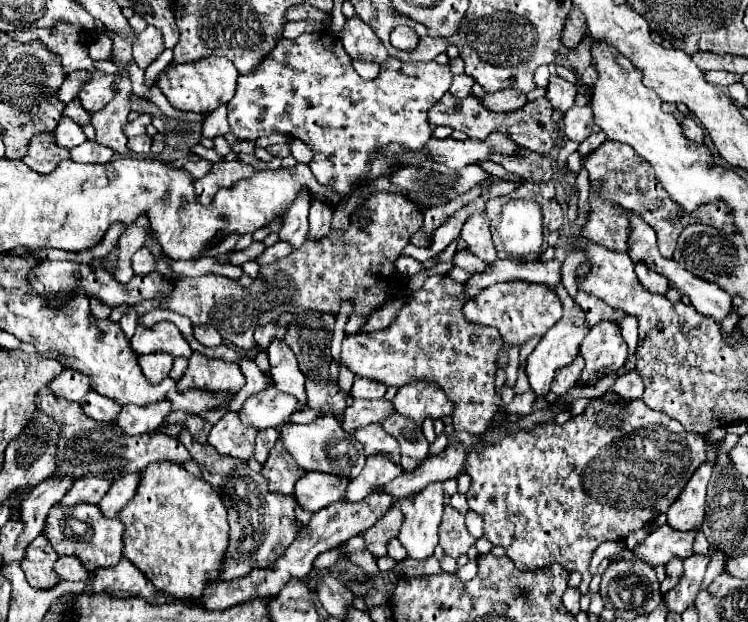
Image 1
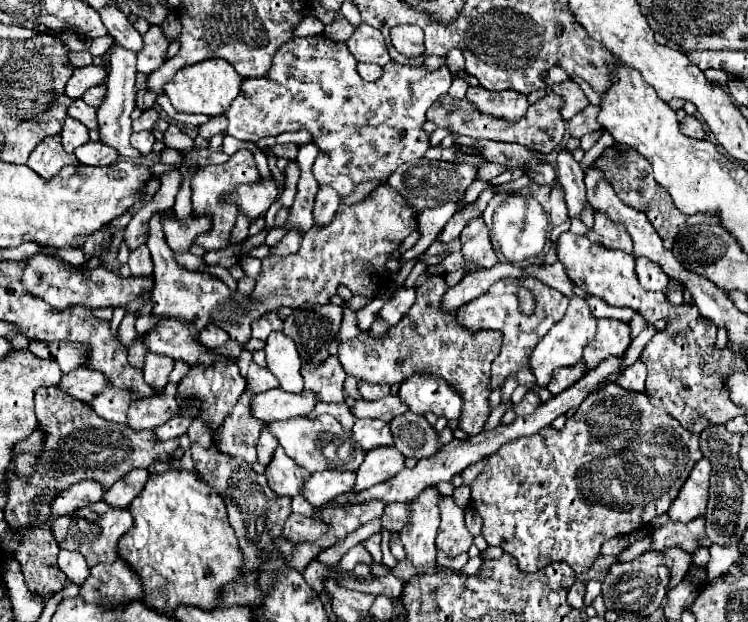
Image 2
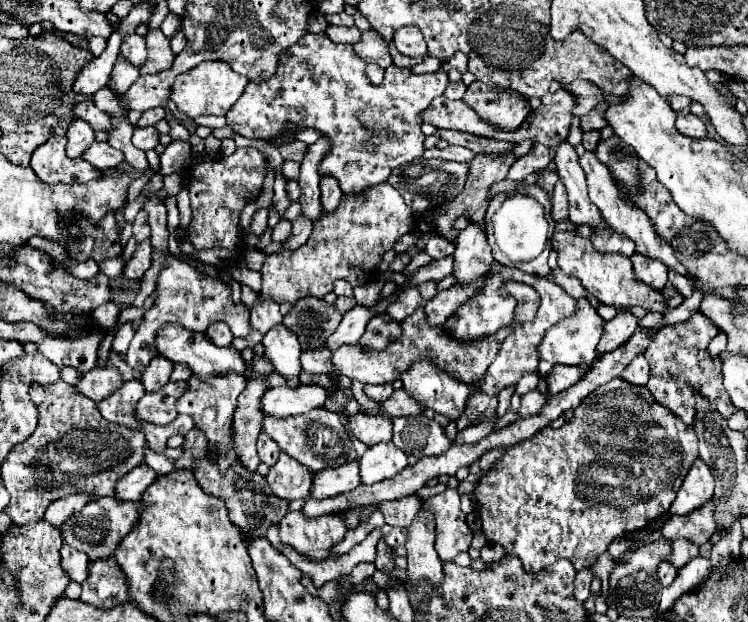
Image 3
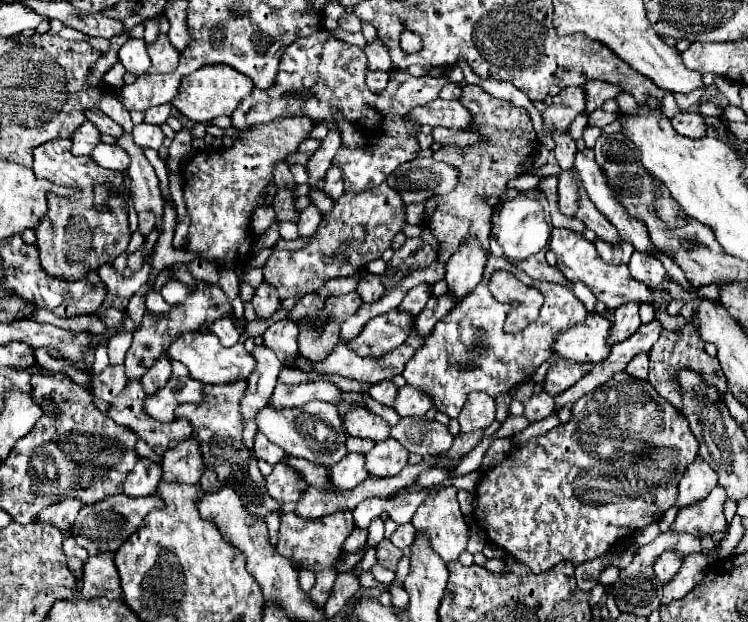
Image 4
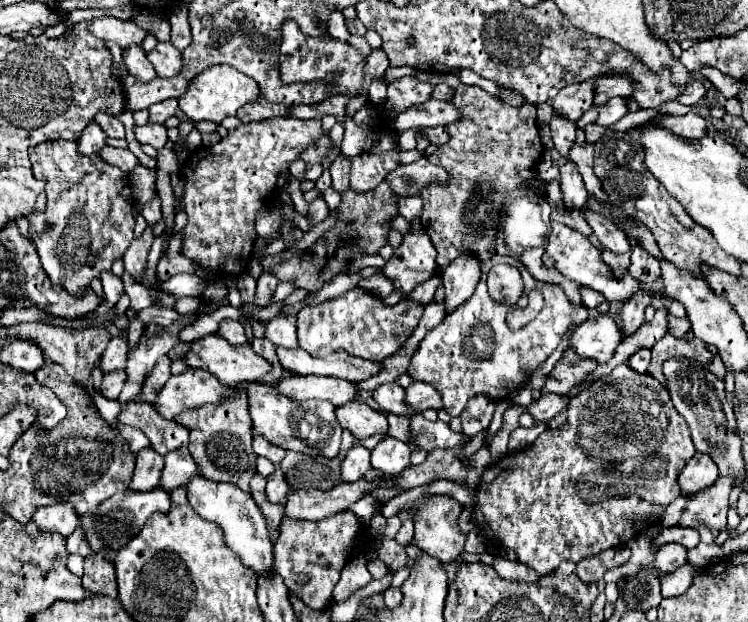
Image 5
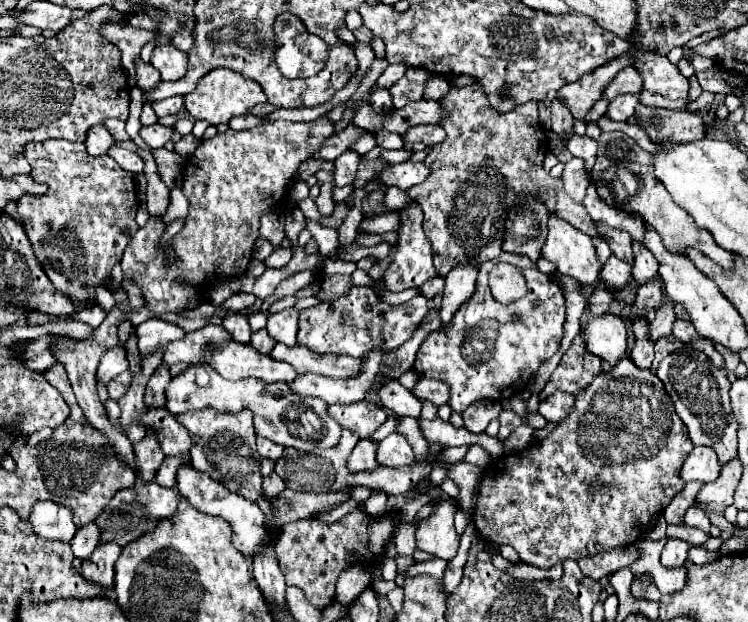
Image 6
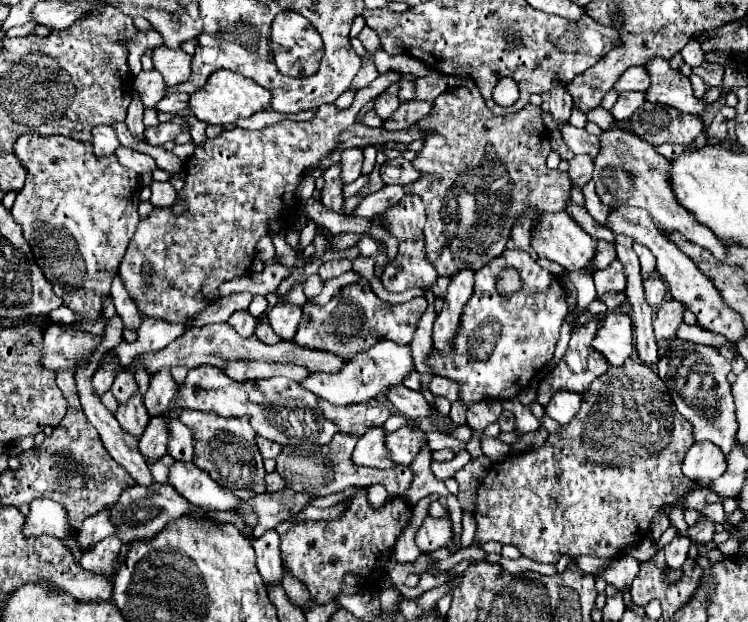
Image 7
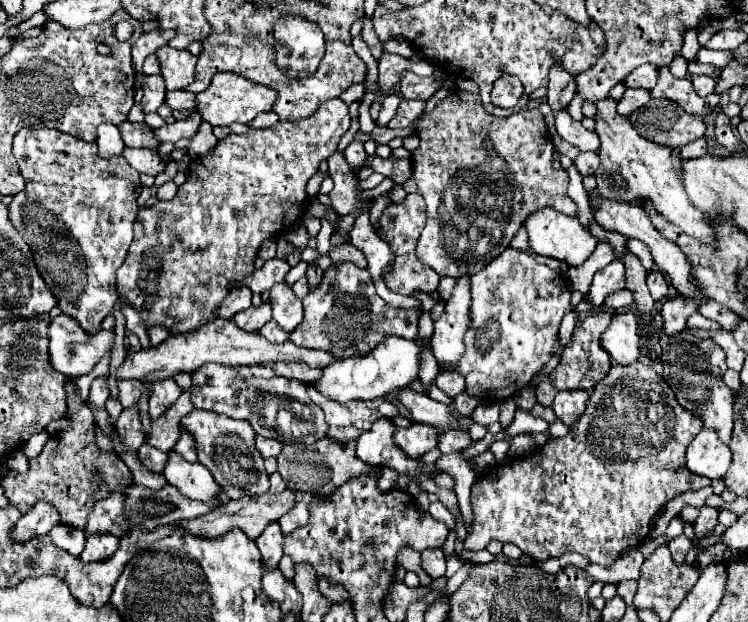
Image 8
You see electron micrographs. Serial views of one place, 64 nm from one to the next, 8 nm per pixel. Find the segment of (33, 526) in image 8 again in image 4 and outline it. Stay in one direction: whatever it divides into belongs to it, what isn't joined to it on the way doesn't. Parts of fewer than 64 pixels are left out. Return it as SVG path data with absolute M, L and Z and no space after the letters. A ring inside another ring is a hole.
M64 500L64 502L58 502L58 504L48 506L48 508L38 516L38 520L40 520L40 522L46 522L46 524L50 524L50 526L56 526L60 532L66 534L66 532L70 530L70 526L74 524L80 508L82 508L82 504L78 504L76 500Z

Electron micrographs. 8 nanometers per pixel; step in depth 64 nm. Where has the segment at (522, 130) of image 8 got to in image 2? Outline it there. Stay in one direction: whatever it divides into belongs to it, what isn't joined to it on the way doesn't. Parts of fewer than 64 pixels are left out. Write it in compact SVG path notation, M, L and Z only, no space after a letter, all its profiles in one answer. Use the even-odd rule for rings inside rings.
M470 86L466 92L466 98L478 106L480 112L506 118L510 122L516 122L524 116L528 110L528 100L524 94L516 90L502 90L502 92L490 92L482 86ZM484 162L478 166L478 180L492 180L494 176L502 174L506 168L500 166L500 164L494 164L494 162Z

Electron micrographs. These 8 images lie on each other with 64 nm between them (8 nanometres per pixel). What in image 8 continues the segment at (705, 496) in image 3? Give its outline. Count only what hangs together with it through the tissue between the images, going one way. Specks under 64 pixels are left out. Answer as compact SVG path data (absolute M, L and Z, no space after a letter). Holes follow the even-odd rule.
M702 430L686 450L686 468L710 480L722 478L730 466L732 452L720 442L716 432Z

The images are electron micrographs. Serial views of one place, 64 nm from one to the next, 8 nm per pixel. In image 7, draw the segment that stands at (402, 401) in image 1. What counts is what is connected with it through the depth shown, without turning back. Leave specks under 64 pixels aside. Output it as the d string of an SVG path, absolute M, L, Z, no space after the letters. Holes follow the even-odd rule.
M504 250L496 260L490 260L490 264L476 272L474 294L464 306L460 332L456 332L456 352L452 356L440 356L432 348L426 362L434 376L456 380L460 386L458 400L466 406L484 398L510 400L552 360L566 314L568 306L561 279L540 268L528 252ZM504 268L516 268L524 280L524 288L510 298L500 298L496 292L496 278Z

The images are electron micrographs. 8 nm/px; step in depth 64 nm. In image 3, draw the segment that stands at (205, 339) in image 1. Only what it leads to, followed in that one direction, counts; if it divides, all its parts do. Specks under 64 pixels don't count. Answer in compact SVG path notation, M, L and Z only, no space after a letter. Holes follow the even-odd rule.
M224 322L210 324L204 334L206 334L208 340L212 340L212 344L216 344L216 346L230 346L230 342L234 340L230 328L228 328Z

